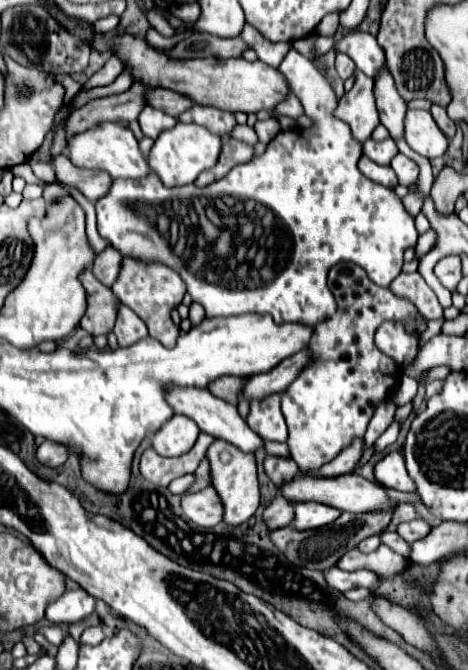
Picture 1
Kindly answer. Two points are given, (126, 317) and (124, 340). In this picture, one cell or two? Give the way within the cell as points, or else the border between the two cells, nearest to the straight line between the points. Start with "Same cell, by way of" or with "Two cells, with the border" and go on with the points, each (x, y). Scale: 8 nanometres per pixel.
Same cell, by way of (127, 329)

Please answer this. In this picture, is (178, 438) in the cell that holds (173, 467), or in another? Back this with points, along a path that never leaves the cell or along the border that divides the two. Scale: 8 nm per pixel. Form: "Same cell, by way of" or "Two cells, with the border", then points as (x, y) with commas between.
Two cells, with the border (151, 446), (155, 449), (155, 452), (158, 452), (161, 456), (177, 457), (186, 454), (195, 445), (195, 442), (199, 437), (200, 431)

